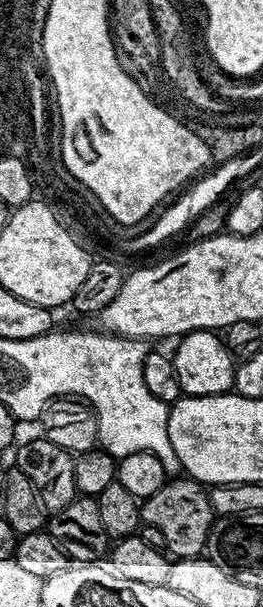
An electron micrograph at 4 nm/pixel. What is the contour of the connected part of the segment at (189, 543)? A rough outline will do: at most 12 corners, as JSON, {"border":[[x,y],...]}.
{"border":[[170,478],[141,503],[167,551],[196,559],[215,512],[206,484]]}

